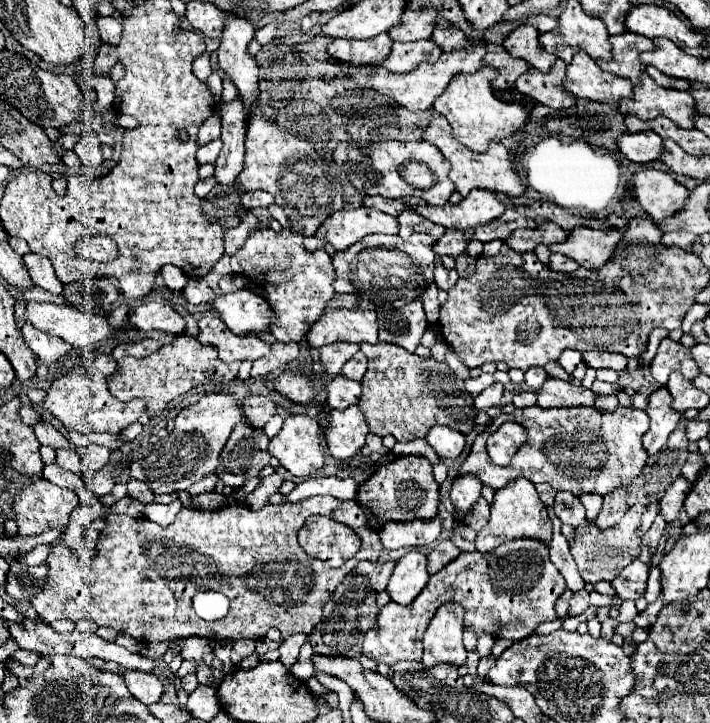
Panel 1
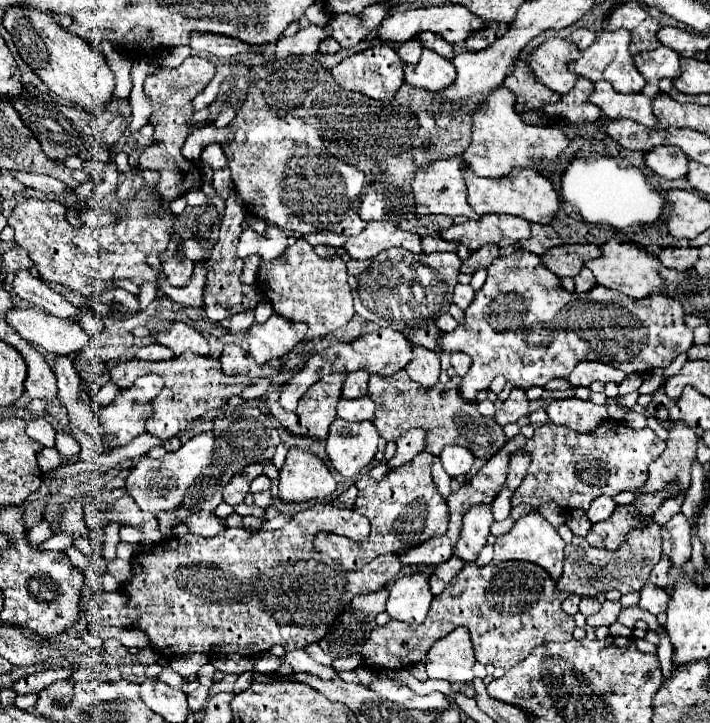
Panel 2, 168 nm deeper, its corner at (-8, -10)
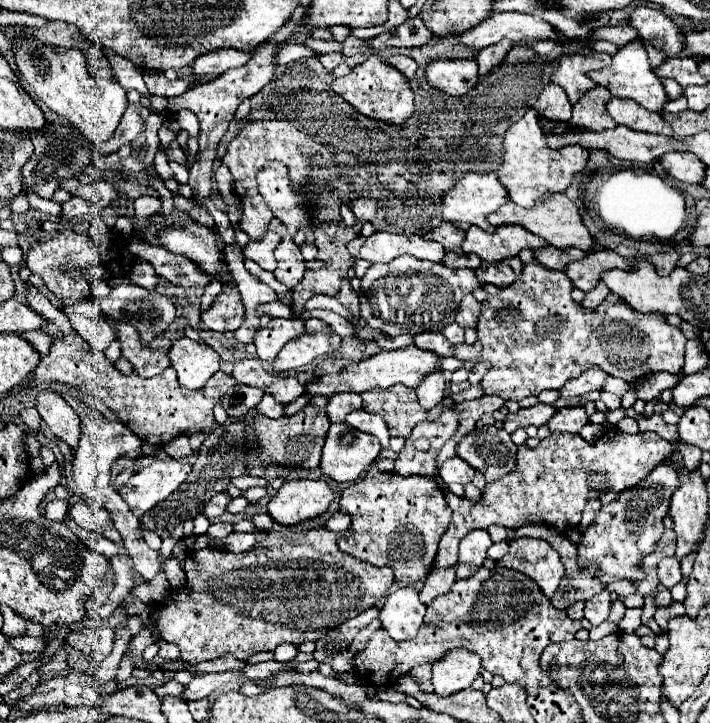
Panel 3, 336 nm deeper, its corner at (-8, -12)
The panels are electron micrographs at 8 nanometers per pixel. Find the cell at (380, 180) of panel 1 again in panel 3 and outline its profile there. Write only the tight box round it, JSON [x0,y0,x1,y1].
[442,174,510,232]

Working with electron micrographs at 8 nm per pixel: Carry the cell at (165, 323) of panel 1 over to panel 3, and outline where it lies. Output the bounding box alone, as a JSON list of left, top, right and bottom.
[170,338,220,390]

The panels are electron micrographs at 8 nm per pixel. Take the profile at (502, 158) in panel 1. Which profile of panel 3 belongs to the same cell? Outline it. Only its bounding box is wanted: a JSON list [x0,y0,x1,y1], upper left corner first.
[488,194,594,252]

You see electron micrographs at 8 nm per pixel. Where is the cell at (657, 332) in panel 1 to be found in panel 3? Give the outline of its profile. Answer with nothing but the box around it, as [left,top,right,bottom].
[548,408,588,434]

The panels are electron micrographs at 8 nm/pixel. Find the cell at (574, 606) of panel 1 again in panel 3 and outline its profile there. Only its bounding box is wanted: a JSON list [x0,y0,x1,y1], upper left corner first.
[584,590,612,626]

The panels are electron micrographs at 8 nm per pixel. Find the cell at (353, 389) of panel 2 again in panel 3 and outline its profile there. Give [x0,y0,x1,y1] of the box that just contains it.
[326,392,362,422]

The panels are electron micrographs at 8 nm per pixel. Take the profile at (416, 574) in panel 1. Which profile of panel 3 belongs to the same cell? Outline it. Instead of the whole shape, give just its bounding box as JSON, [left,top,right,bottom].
[380,588,426,640]

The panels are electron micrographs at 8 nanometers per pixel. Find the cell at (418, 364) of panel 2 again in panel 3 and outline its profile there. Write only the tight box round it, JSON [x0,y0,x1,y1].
[416,374,444,412]

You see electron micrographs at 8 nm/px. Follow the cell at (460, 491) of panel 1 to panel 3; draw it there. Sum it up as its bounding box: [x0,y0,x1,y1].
[456,530,492,578]

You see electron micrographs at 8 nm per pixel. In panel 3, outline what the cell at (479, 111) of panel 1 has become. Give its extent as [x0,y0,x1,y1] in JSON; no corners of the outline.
[496,110,590,208]

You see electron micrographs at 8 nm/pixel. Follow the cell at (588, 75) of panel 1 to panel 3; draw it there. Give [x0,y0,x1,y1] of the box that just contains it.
[608,98,672,136]

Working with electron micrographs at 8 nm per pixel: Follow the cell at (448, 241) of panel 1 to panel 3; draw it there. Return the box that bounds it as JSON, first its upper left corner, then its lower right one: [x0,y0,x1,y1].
[476,258,522,288]

